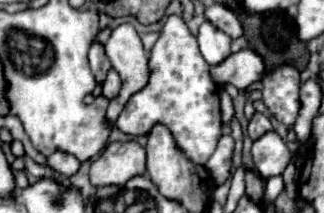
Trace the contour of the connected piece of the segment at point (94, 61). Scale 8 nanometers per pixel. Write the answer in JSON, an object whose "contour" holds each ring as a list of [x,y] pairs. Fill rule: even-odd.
{"contour":[[[94,39],[94,43],[90,45],[88,59],[90,59],[90,67],[92,67],[92,73],[94,73],[96,81],[104,81],[106,73],[110,69],[110,61],[108,61],[108,57],[104,53],[104,45],[98,39]]]}

